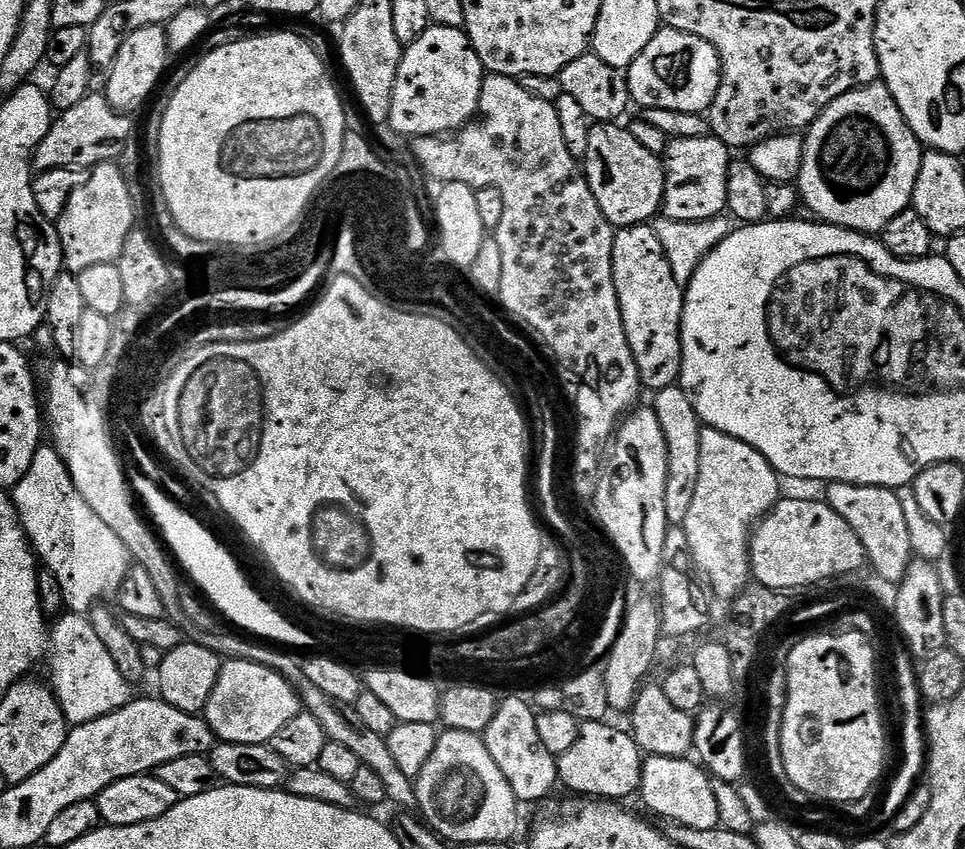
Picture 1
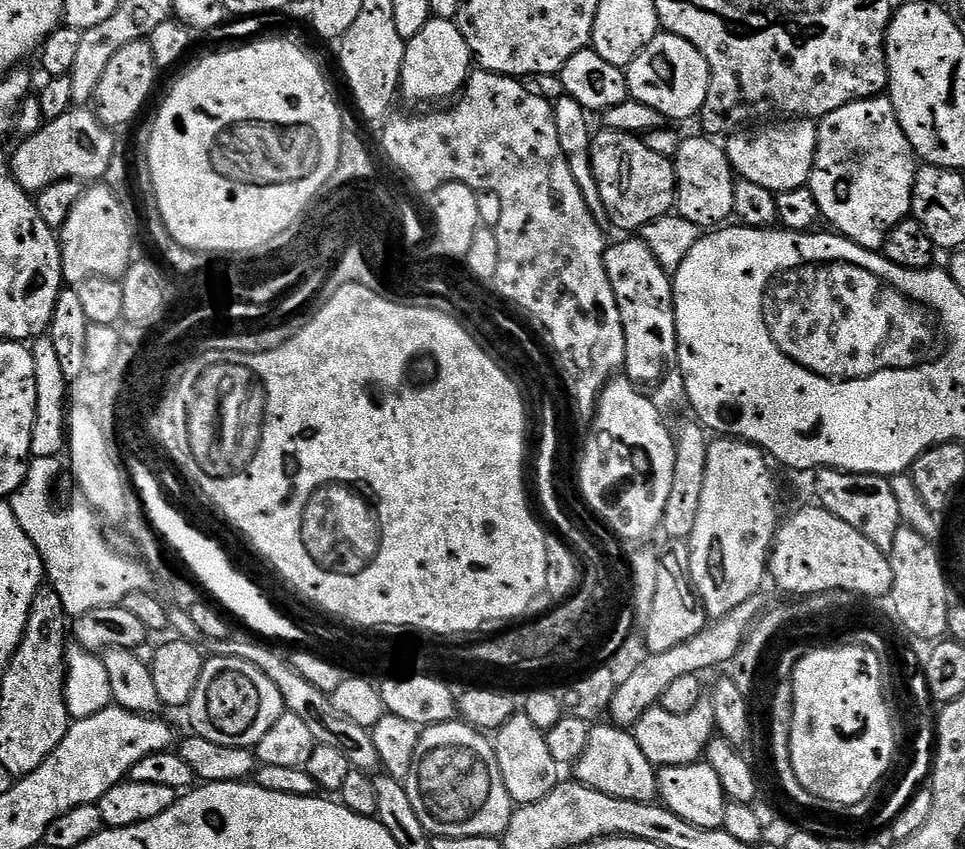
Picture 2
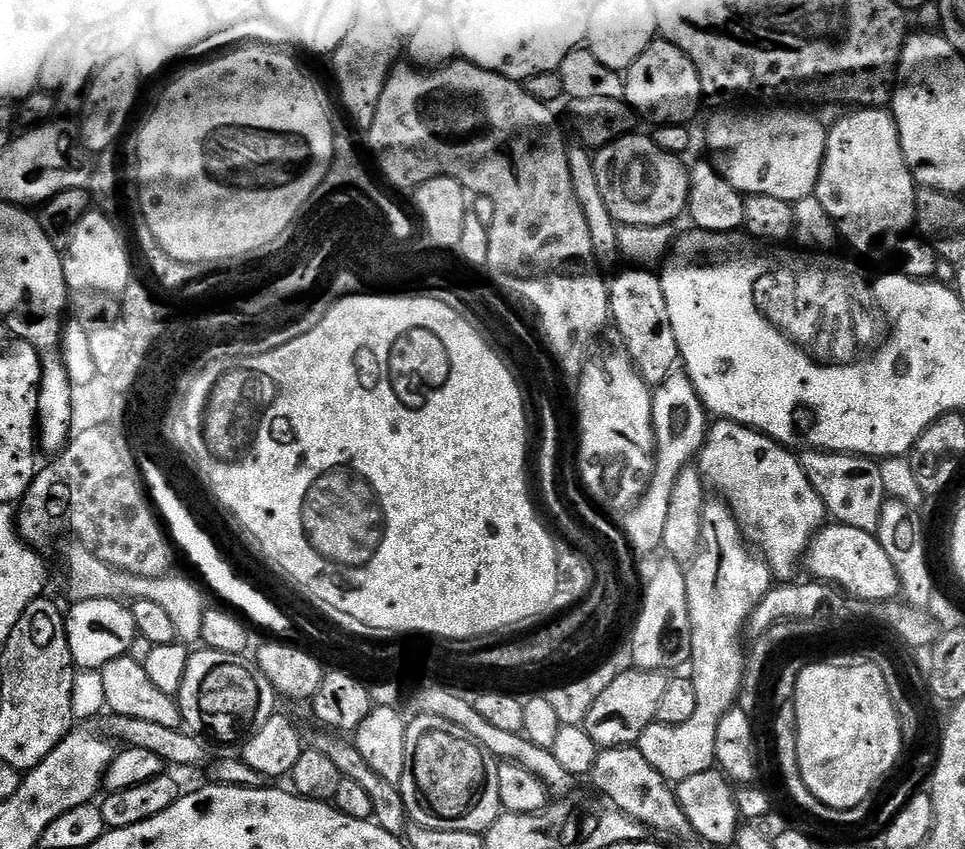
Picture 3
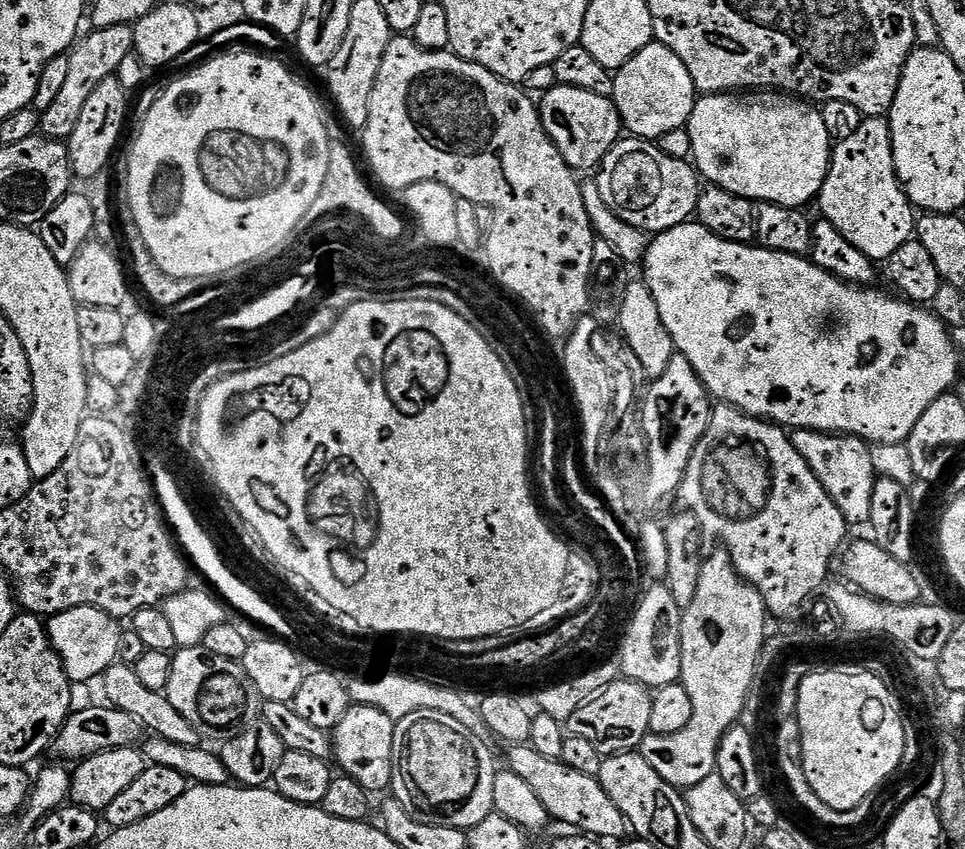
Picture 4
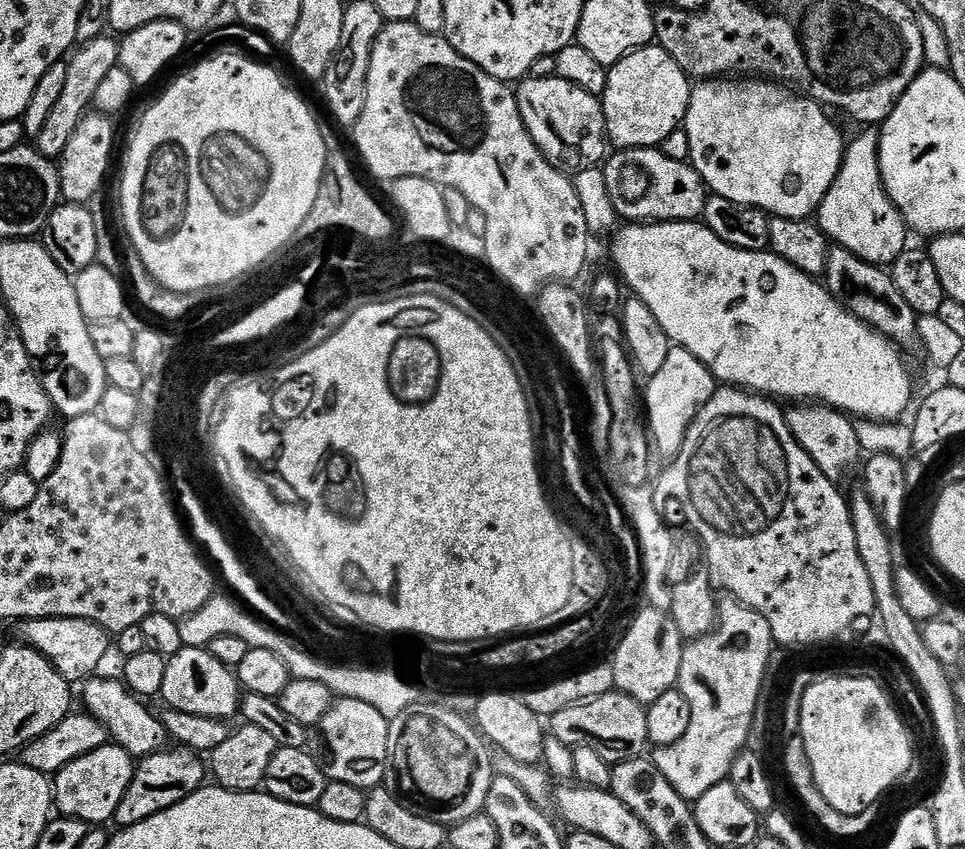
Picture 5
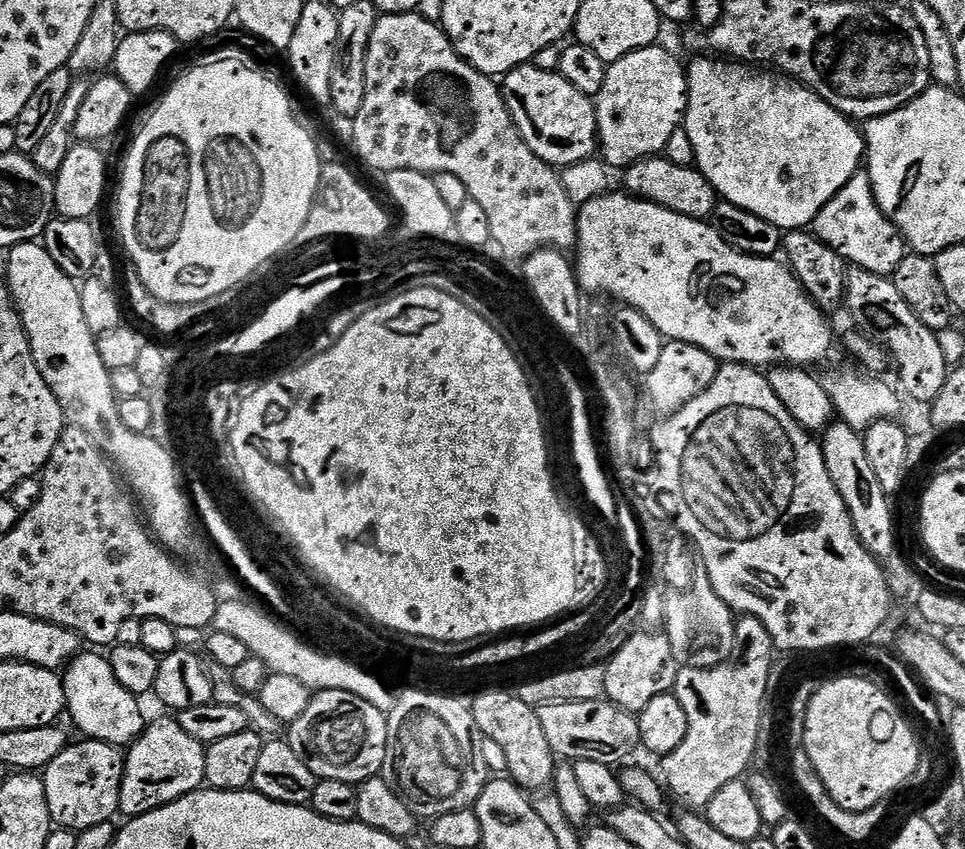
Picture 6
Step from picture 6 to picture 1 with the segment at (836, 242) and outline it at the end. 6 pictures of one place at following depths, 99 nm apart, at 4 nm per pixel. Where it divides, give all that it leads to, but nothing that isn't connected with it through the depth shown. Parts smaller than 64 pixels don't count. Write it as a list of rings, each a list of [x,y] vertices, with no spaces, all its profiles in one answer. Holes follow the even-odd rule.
[[[877,82],[865,88],[855,88],[853,92],[842,94],[842,98],[830,102],[824,113],[806,129],[803,142],[798,196],[803,207],[805,204],[813,212],[809,212],[813,217],[826,224],[848,228],[851,232],[879,234],[890,218],[898,218],[898,214],[909,211],[925,149],[892,101],[887,84]]]

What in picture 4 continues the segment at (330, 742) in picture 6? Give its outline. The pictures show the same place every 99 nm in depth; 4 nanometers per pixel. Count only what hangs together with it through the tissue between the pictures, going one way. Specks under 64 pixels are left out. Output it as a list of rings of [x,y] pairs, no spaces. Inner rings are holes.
[[[349,708],[346,718],[334,730],[334,760],[340,763],[339,771],[358,782],[368,793],[376,794],[392,787],[392,759],[396,725],[382,708]]]

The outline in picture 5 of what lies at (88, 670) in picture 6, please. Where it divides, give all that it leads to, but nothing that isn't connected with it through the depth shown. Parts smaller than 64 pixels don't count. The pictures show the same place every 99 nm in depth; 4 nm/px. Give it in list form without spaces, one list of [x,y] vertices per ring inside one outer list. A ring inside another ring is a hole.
[[[96,674],[83,685],[87,715],[102,722],[114,743],[122,746],[122,750],[126,750],[134,758],[143,758],[151,752],[161,751],[170,740],[168,731],[164,729],[163,719],[159,715],[155,716],[144,705],[147,703],[132,695],[119,679],[116,680],[103,680],[100,674]]]

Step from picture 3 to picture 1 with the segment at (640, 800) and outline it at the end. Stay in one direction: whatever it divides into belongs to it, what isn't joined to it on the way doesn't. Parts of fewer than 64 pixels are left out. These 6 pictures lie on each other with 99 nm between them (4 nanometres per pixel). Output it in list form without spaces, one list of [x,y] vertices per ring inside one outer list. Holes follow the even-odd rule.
[[[586,721],[581,723],[578,742],[566,750],[566,754],[558,757],[556,762],[556,775],[561,785],[565,784],[572,792],[577,792],[580,798],[599,798],[609,802],[624,802],[627,796],[635,797],[640,790],[642,770],[645,757],[636,745],[636,738],[631,731],[615,728],[611,722]]]

